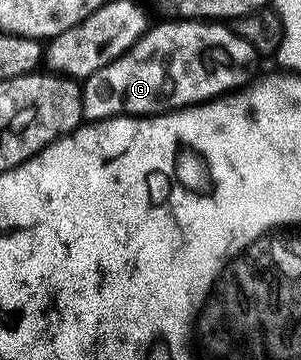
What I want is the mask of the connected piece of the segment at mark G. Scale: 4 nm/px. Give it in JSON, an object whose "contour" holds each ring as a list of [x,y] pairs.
{"contour":[[[161,21],[158,27],[150,26],[145,34],[133,44],[129,50],[124,51],[118,59],[112,59],[103,69],[99,69],[88,79],[84,80],[81,88],[81,113],[86,120],[96,121],[99,119],[111,119],[118,115],[132,115],[134,117],[148,117],[151,115],[164,115],[170,111],[176,111],[183,107],[191,107],[199,103],[216,99],[226,93],[232,93],[248,84],[251,76],[249,70],[253,67],[255,52],[243,37],[239,37],[228,25],[221,21]]]}

